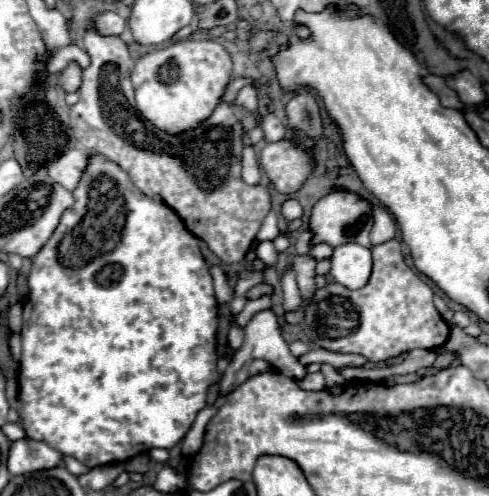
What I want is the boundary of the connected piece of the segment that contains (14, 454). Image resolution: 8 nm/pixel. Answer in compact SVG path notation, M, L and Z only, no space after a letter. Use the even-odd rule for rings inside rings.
M23 438L11 444L7 466L13 476L29 474L37 470L51 470L63 466L63 454L53 450L45 442Z

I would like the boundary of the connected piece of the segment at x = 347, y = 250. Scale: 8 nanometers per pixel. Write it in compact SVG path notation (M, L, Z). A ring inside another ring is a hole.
M349 242L337 246L331 256L331 278L347 288L363 288L371 276L371 250Z

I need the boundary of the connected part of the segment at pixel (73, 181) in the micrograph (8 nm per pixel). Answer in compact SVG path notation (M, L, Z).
M65 150L57 160L49 162L45 168L47 168L47 174L63 184L67 190L75 190L85 168L89 166L89 154L87 150Z

